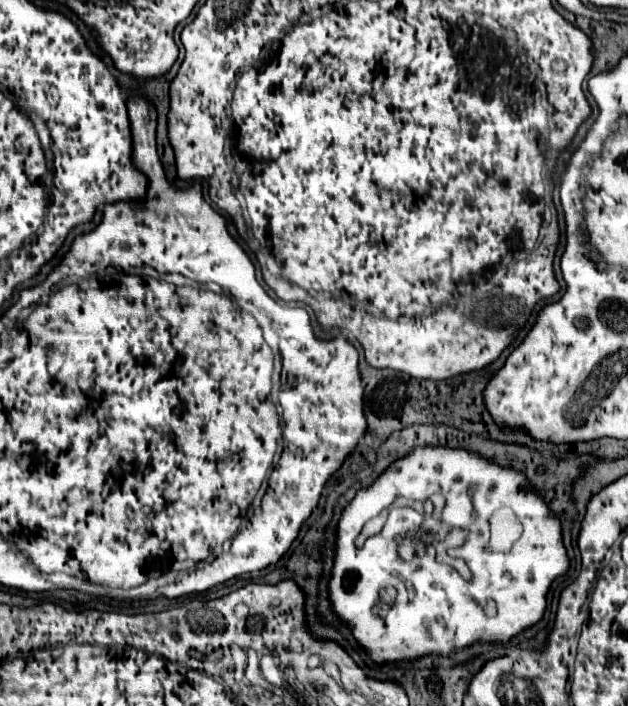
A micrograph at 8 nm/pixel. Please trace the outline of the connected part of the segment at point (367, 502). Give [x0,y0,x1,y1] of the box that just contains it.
[330,446,568,662]

